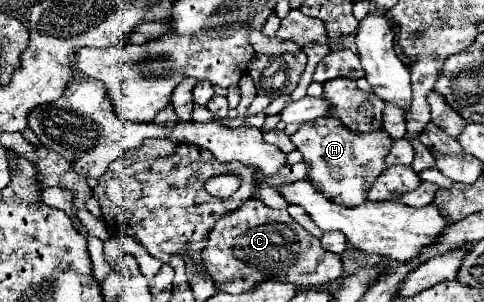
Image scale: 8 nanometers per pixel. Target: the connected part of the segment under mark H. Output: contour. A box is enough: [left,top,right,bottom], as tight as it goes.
[291,116,393,208]

